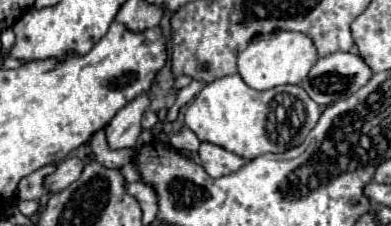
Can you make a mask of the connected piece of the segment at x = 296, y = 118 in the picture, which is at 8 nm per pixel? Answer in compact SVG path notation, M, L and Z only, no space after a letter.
M233 74L233 76L225 76L221 80L215 80L213 84L207 84L195 96L195 100L191 102L191 106L185 112L185 126L191 128L201 142L217 144L237 156L253 160L267 152L279 154L279 152L291 150L293 146L299 146L301 142L305 142L309 130L313 130L319 116L321 116L321 108L305 94L305 90L301 86L287 84L287 86L277 86L277 88L271 88L265 92L257 92L257 90L249 88L239 74Z

